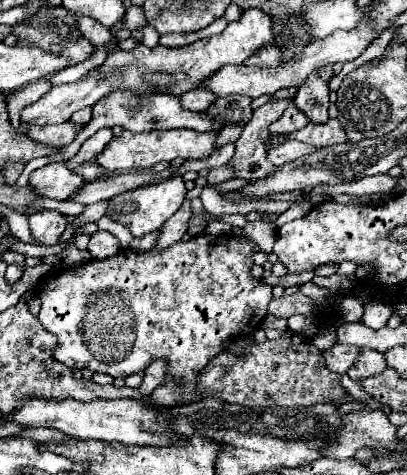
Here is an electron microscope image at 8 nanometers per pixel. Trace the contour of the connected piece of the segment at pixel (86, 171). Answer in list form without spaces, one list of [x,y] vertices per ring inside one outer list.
[[[91,158],[89,162],[77,164],[77,166],[75,166],[75,172],[79,172],[87,182],[99,180],[101,176],[107,176],[107,174],[109,174],[109,170],[101,168],[101,164],[97,164],[97,160],[95,160],[95,158]]]

